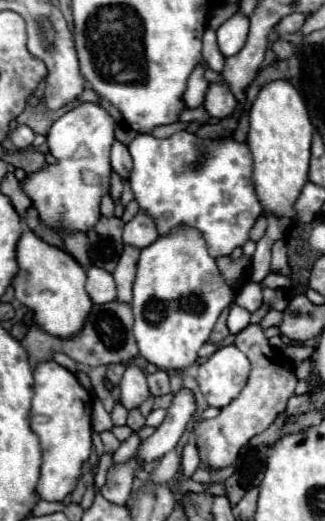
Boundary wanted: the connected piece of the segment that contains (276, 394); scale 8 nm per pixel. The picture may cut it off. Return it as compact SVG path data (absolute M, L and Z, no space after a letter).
M249 325L245 327L237 339L235 345L247 355L251 361L251 375L243 391L227 405L221 409L221 413L215 419L201 421L193 427L195 443L199 449L199 455L203 457L203 463L207 469L223 469L235 461L239 455L239 449L255 435L265 431L279 413L285 411L287 401L291 395L295 395L295 385L297 377L293 373L293 367L285 367L283 363L273 361L273 349L269 341L263 335L263 329L259 325Z

